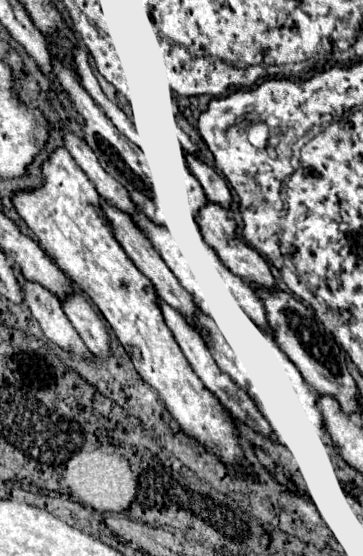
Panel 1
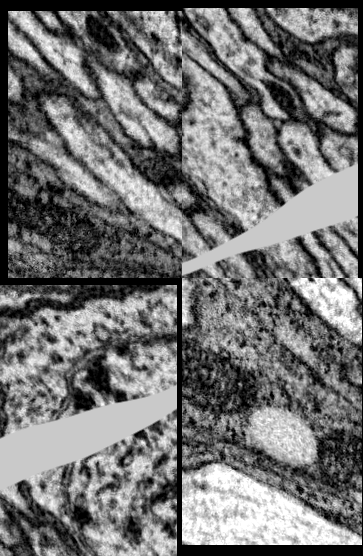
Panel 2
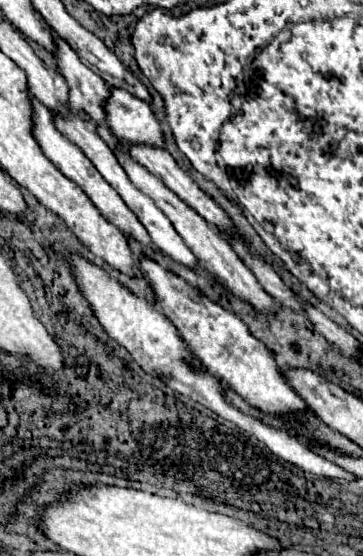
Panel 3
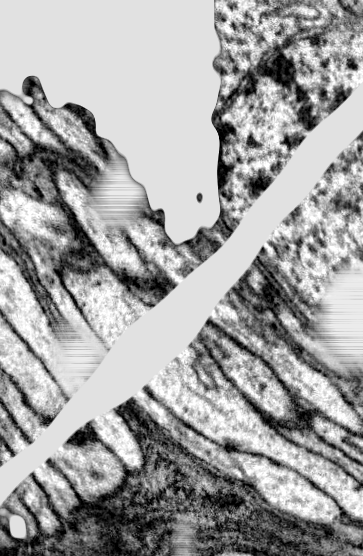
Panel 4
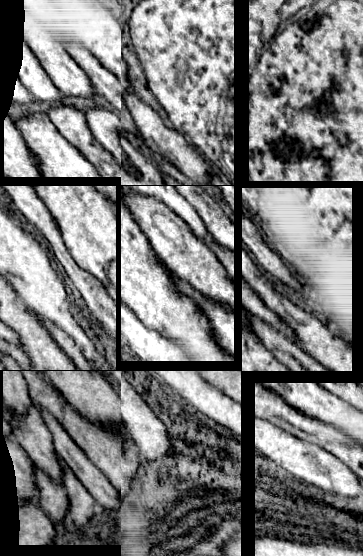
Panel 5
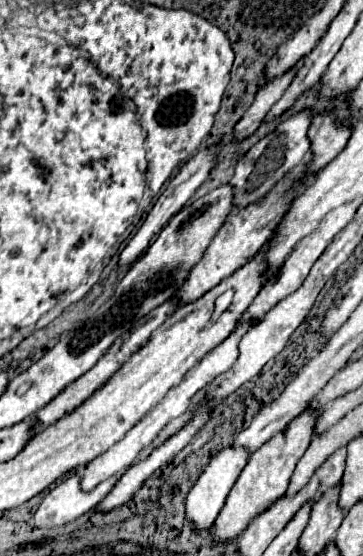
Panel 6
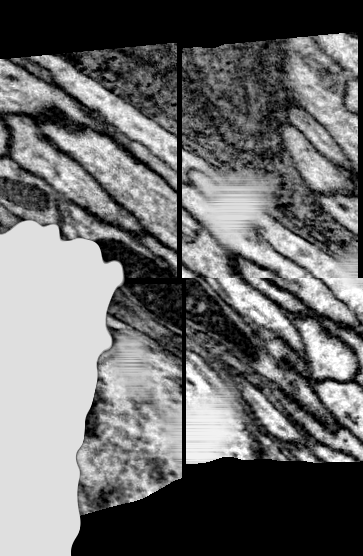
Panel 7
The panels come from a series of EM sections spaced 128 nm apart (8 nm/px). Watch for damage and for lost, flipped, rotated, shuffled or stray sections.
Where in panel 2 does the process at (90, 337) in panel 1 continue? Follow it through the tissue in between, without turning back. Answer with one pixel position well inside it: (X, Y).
(240, 273)

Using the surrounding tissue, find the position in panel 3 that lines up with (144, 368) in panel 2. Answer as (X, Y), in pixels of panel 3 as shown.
(312, 61)

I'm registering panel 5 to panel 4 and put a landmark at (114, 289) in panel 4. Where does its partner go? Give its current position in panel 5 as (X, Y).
(134, 260)

